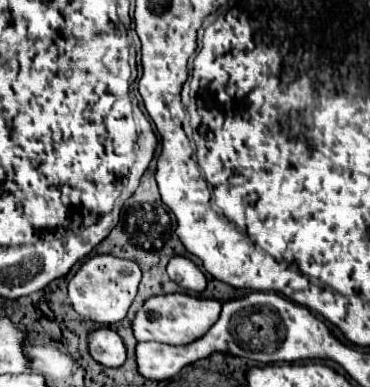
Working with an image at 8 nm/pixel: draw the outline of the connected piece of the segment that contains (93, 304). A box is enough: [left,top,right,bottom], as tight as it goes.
[69,254,141,325]

